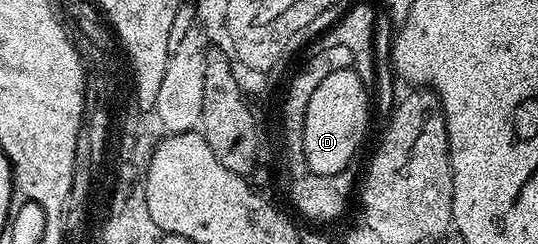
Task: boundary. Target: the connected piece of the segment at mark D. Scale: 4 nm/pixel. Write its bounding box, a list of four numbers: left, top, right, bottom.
[303,67,369,175]

